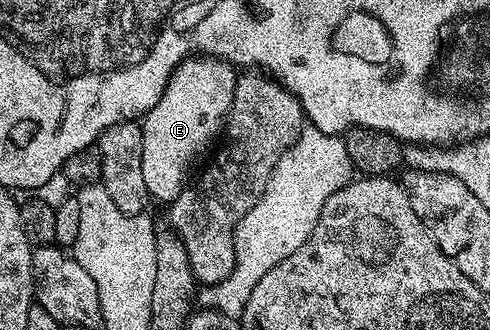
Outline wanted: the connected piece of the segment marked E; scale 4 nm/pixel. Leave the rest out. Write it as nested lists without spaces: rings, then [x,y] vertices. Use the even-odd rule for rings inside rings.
[[[205,55],[191,56],[175,67],[156,107],[140,121],[144,135],[144,184],[155,202],[175,201],[185,191],[195,172],[194,164],[223,132],[238,78],[229,61]]]

